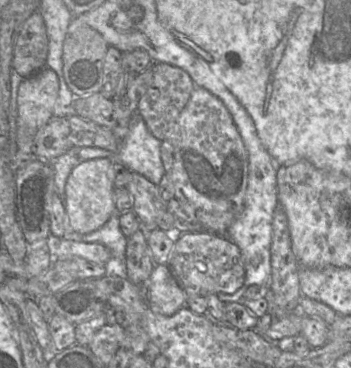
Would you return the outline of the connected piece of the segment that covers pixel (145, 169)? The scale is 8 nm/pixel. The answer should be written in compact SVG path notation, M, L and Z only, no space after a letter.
M136 113L127 130L122 134L118 151L112 152L98 147L81 147L77 156L81 161L94 158L109 158L125 165L155 185L159 185L165 174L161 157L162 141L149 131L145 121Z

